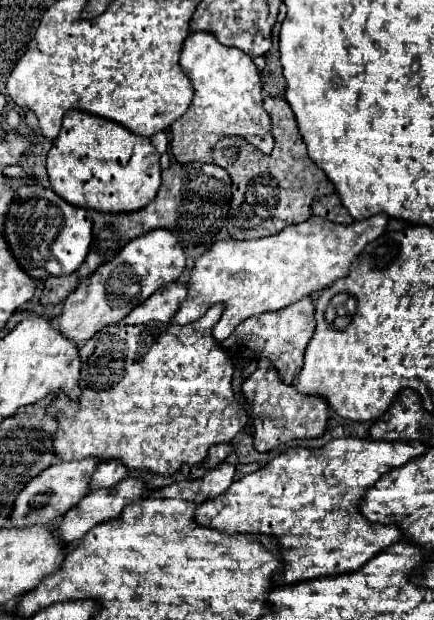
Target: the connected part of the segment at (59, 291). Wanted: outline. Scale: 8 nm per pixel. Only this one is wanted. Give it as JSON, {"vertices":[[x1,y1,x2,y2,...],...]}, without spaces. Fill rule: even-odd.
{"vertices":[[68,274,68,276,48,276,44,280,44,292,40,302,42,304,58,304,62,302,74,288,78,286,78,276]]}

